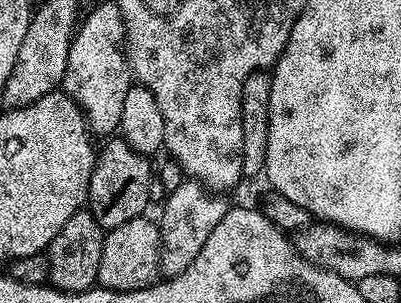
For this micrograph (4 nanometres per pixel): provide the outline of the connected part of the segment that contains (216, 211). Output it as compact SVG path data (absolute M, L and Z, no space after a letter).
M185 179L179 183L179 187L167 193L163 204L160 206L161 217L161 277L168 279L183 275L187 267L203 251L203 245L207 243L207 235L215 231L219 219L223 219L225 212L231 208L230 202L225 202L224 196L218 195L205 188L196 179Z

